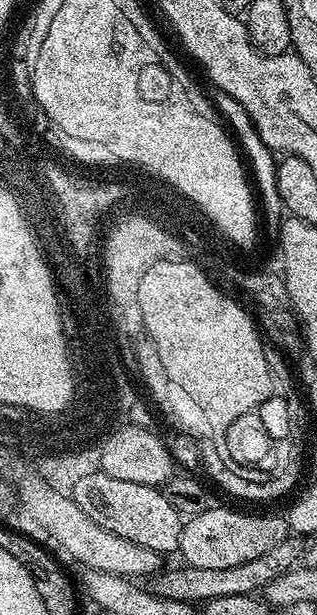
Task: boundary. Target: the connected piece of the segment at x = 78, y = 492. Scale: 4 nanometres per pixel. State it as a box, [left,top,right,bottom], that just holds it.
[69,471,185,557]

